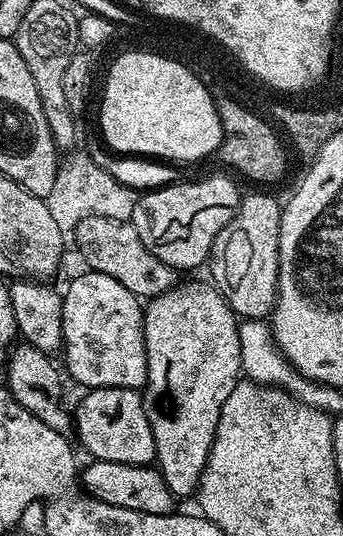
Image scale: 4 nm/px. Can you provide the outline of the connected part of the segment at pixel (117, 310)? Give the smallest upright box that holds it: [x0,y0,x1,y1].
[62,270,148,390]

